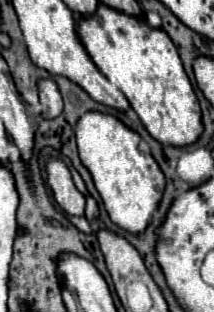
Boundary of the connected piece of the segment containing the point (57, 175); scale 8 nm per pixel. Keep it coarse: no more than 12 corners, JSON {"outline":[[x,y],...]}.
{"outline":[[50,157],[46,175],[54,201],[68,215],[84,215],[84,195],[66,163]]}

